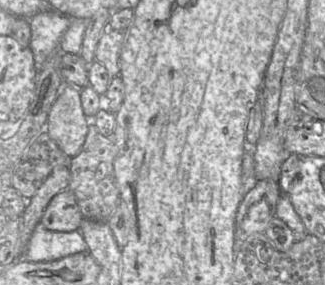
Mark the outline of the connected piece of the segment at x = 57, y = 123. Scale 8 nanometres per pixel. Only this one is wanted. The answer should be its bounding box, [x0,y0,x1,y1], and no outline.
[46,84,90,157]

